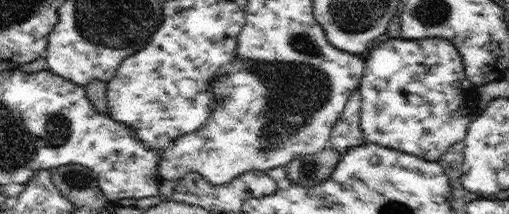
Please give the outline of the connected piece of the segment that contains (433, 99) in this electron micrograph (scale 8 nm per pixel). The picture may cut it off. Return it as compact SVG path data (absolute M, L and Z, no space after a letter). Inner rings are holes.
M389 38L369 51L365 63L357 92L361 96L361 129L366 142L436 162L452 144L465 139L480 96L478 88L465 75L459 50L449 40Z

